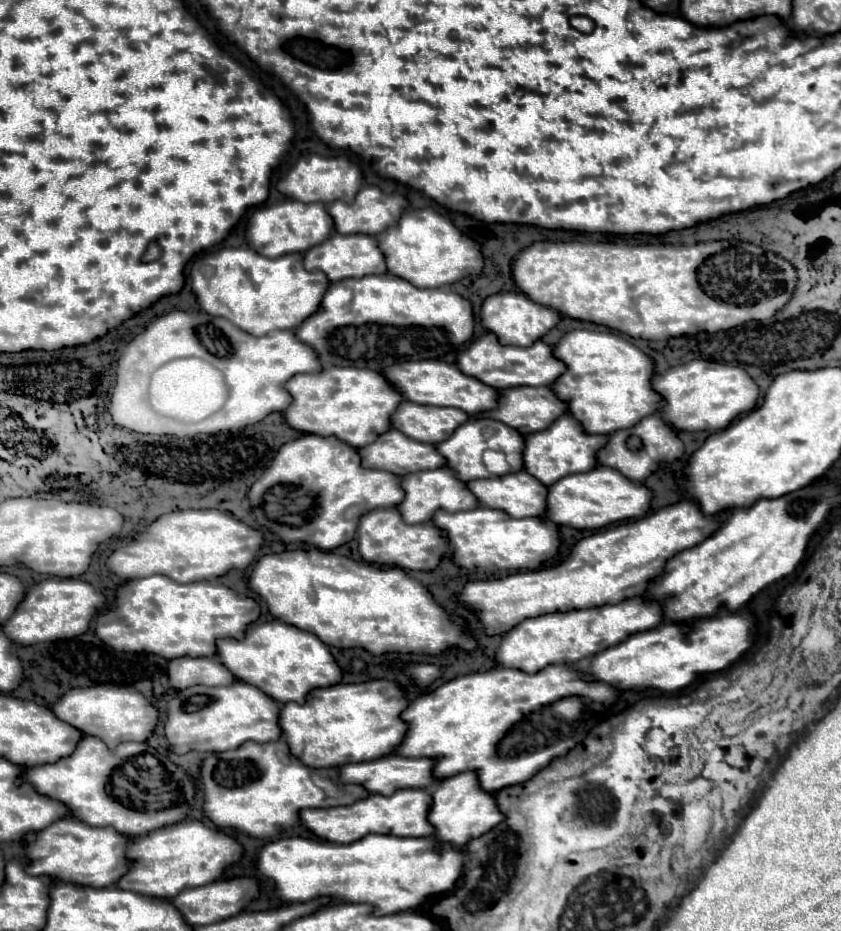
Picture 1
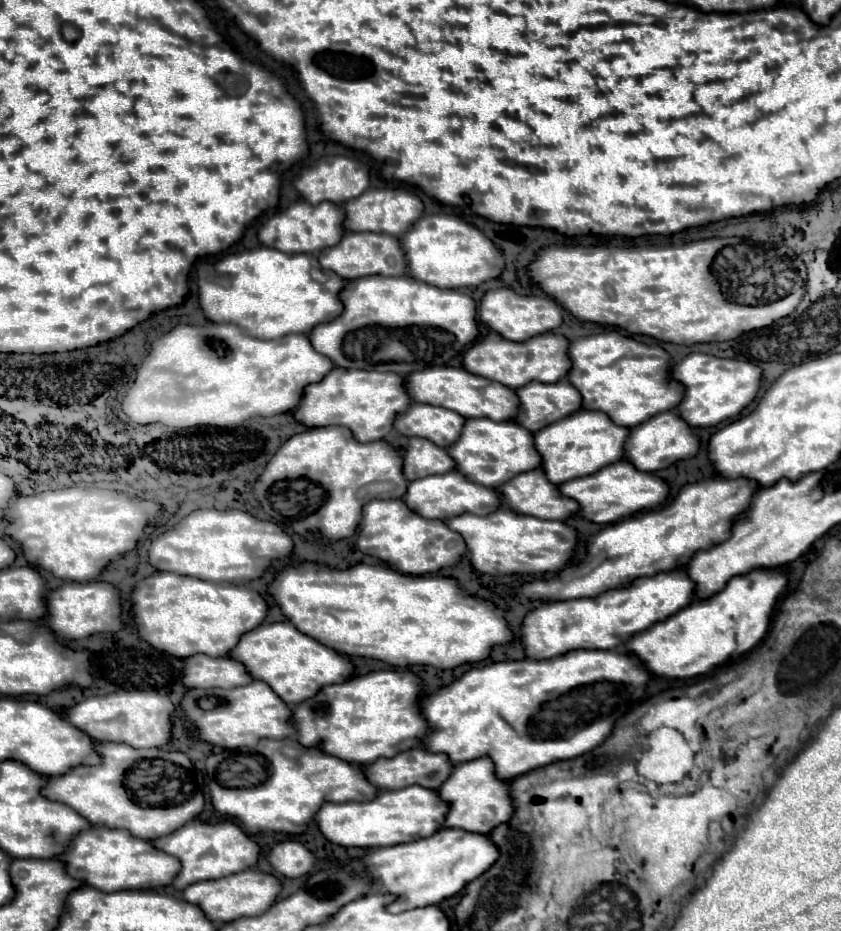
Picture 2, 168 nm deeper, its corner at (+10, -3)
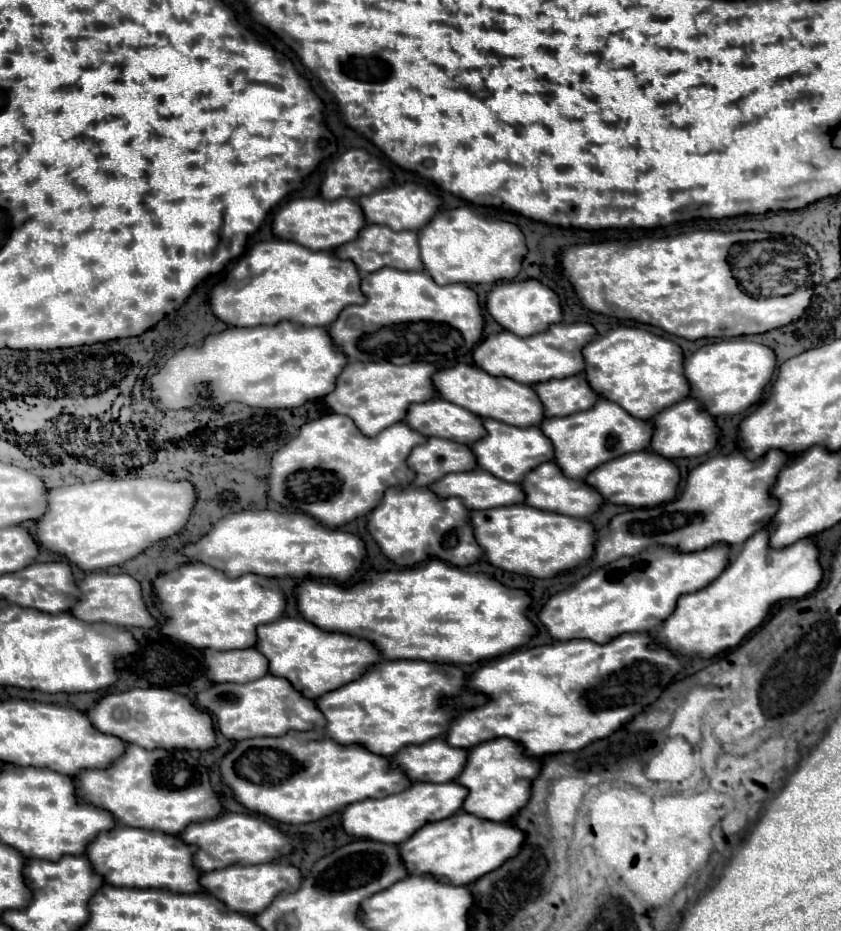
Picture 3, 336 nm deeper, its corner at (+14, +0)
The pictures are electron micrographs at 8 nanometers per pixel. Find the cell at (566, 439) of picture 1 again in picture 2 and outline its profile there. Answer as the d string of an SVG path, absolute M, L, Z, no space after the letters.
M580 410L536 432L536 450L544 458L542 466L548 472L548 480L560 486L568 480L594 474L600 468L614 464L616 460L622 460L624 442L628 440L628 436L630 436L630 430L614 424L608 414L596 412L596 410Z

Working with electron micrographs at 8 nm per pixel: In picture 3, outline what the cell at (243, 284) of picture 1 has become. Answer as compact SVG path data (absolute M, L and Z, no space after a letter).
M260 241L244 253L234 267L230 269L230 287L228 283L218 283L208 293L208 303L212 313L232 327L258 327L258 325L276 325L276 321L292 321L304 327L328 327L338 313L348 305L364 303L360 291L360 275L352 261L340 261L332 251L310 251L294 241Z

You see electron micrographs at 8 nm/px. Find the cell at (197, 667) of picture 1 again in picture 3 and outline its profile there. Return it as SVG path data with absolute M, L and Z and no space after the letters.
M254 647L234 651L204 651L206 675L212 683L248 683L268 673L268 661Z

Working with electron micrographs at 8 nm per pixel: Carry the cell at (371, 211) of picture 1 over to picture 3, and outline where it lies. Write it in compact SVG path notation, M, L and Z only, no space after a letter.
M404 183L394 189L382 189L368 197L360 197L358 203L364 211L366 223L388 225L394 231L418 231L432 219L432 215L436 213L436 209L440 205L440 199L436 195L432 195L428 189L424 189L424 187L420 189L418 183Z

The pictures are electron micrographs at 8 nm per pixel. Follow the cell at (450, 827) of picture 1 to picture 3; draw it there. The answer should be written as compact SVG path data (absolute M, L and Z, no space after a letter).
M494 739L480 743L468 751L468 761L462 773L456 777L456 783L470 789L468 797L464 799L462 811L476 815L488 821L510 821L528 801L530 797L530 783L540 771L538 759L528 759L522 753L522 747L512 739Z

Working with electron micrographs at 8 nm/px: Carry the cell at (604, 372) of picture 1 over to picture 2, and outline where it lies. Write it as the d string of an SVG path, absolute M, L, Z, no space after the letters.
M604 332L570 342L572 368L568 380L582 394L586 410L606 412L616 424L634 428L654 414L672 410L684 396L684 386L670 376L670 354L656 344L644 344L620 332Z

